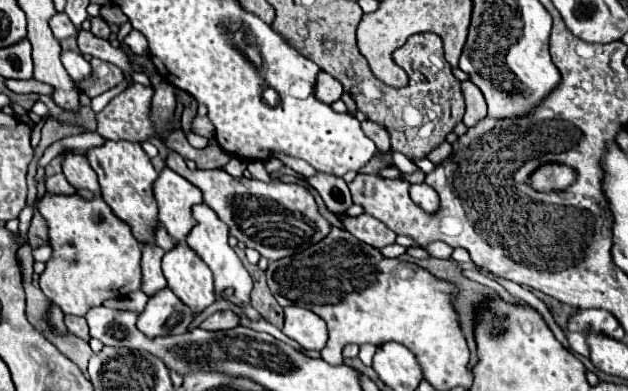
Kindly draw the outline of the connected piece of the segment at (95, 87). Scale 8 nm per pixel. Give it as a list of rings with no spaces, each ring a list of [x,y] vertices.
[[[91,60],[93,64],[93,76],[97,76],[97,80],[93,80],[93,84],[81,84],[81,88],[87,92],[89,98],[107,92],[109,88],[115,88],[117,84],[121,84],[125,80],[125,74],[121,72],[121,68],[103,62],[103,60]]]

